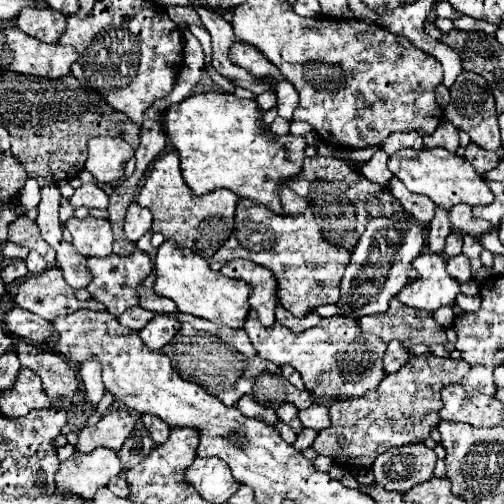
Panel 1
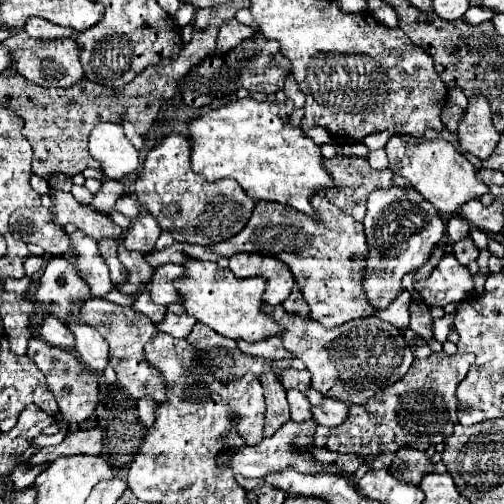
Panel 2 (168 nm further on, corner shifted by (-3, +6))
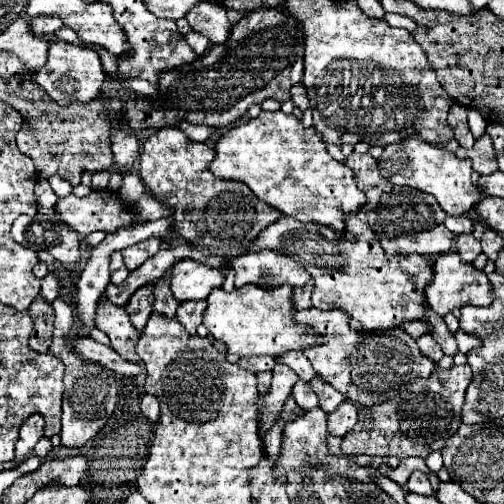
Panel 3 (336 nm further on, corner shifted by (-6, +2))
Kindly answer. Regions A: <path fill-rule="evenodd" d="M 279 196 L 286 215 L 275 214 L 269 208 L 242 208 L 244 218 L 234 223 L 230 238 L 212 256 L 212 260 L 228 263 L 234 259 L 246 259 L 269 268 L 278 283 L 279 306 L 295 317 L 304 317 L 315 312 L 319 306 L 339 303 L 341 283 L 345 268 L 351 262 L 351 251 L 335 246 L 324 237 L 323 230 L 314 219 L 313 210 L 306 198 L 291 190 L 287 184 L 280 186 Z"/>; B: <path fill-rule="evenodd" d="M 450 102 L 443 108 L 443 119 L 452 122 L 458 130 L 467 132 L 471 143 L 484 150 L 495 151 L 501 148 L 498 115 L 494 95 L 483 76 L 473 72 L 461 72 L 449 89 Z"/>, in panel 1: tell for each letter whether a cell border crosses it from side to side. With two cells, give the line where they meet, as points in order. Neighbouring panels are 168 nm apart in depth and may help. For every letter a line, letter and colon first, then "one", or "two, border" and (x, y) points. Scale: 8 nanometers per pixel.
A: one
B: one

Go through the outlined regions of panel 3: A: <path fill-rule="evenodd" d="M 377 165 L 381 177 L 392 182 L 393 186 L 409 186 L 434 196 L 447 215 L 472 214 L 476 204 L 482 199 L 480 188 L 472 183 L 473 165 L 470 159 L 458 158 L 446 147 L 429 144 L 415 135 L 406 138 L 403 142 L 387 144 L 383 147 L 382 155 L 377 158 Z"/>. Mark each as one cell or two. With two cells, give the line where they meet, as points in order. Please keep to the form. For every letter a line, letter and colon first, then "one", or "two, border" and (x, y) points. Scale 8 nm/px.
A: one

